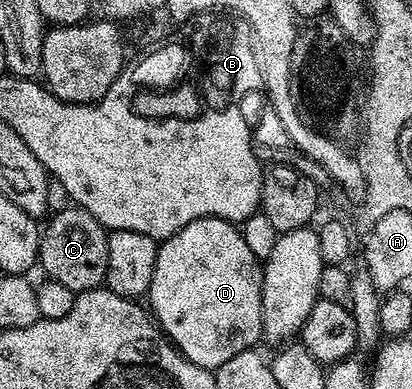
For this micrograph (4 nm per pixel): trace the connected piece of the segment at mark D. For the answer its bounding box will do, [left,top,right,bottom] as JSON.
[146,217,262,371]

